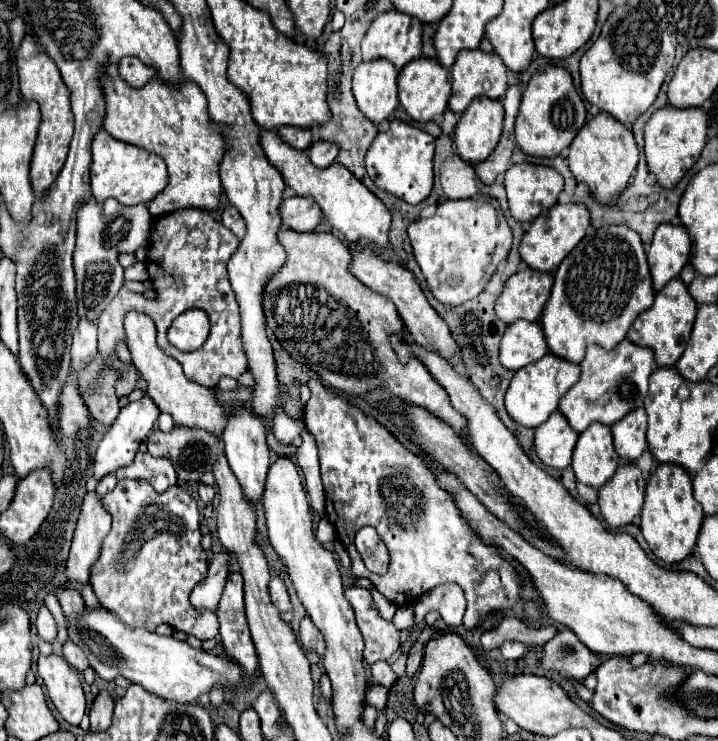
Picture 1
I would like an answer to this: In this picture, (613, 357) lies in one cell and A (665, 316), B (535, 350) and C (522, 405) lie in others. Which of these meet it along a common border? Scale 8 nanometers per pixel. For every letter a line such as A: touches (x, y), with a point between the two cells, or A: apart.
A: touches (644, 346)
B: apart
C: touches (572, 386)

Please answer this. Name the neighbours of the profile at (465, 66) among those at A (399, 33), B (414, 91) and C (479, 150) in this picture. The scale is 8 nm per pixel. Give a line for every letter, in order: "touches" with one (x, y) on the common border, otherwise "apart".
A: apart
B: touches (451, 87)
C: touches (481, 96)

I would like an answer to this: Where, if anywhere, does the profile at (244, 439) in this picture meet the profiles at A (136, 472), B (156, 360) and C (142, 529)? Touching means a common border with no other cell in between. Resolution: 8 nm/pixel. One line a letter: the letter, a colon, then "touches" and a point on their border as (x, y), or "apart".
A: apart
B: touches (225, 426)
C: apart

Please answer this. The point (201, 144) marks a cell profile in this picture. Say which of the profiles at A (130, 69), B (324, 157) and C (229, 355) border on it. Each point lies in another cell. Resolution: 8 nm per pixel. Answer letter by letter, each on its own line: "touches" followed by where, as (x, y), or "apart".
A: touches (132, 86)
B: apart
C: touches (184, 208)

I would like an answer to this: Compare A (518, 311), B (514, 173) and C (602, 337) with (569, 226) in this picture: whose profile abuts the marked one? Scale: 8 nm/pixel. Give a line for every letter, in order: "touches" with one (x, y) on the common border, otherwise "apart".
A: touches (540, 270)
B: touches (544, 211)
C: touches (572, 249)

